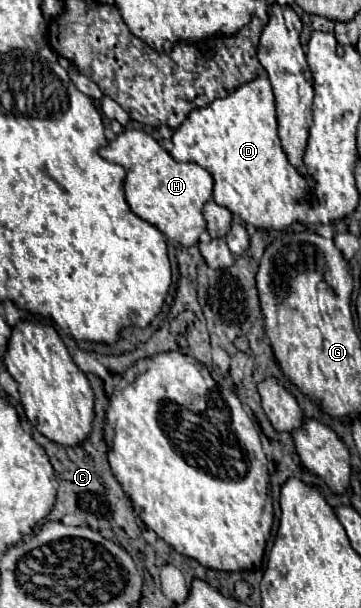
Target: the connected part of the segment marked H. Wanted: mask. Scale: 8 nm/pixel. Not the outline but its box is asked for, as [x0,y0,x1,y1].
[98,129,212,247]

